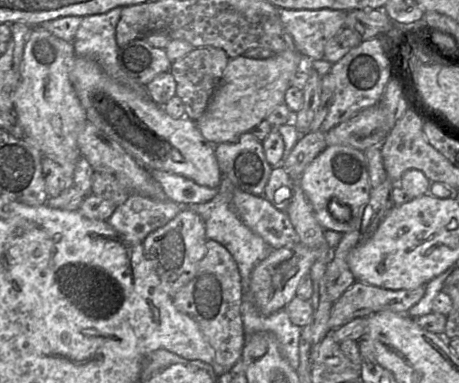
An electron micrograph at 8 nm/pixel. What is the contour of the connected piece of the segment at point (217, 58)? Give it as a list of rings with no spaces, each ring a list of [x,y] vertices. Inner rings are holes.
[[[205,46],[195,48],[185,57],[172,64],[169,72],[176,81],[176,96],[182,99],[185,107],[185,117],[196,122],[203,115],[223,76],[229,59],[223,50]]]

